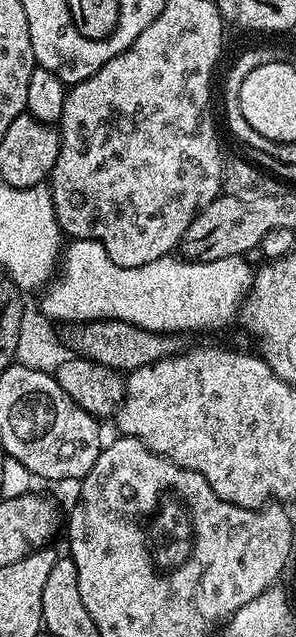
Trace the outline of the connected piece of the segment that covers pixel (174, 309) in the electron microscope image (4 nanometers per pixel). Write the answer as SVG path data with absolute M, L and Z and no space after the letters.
M91 239L73 240L69 242L69 246L65 250L63 256L63 274L59 275L48 288L47 292L40 298L40 308L48 320L52 322L63 322L62 324L70 323L85 323L87 321L97 320L115 320L123 321L128 324L136 324L143 330L148 332L175 332L178 334L190 334L189 332L205 332L208 328L221 328L229 319L236 317L241 311L241 301L249 292L249 287L253 284L255 275L254 265L248 264L248 259L245 256L231 256L229 258L215 258L214 260L186 260L178 258L176 255L170 254L164 256L162 260L157 262L144 263L143 266L123 267L116 265L112 261L111 256L107 254L106 248L102 243L95 242Z

